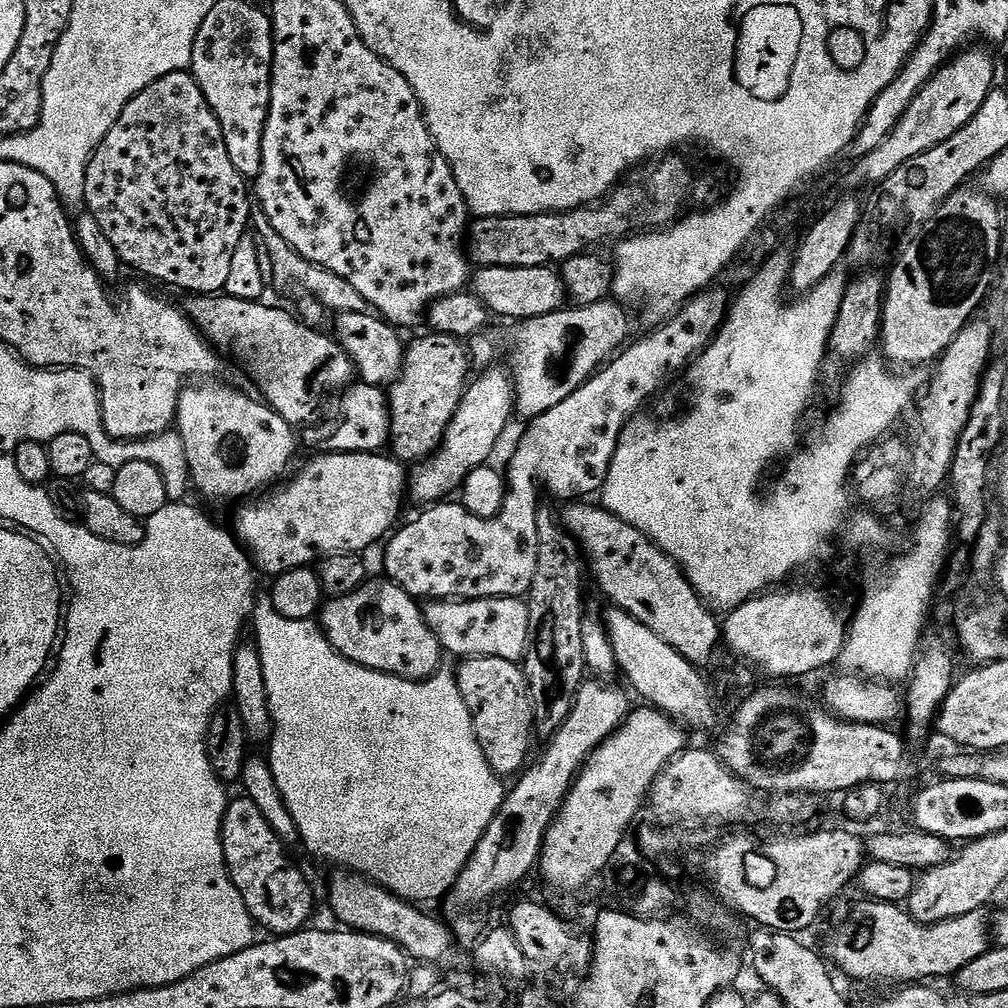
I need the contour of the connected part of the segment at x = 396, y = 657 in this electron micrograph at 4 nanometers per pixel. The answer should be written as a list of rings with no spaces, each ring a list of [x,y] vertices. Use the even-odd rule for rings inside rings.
[[[369,578],[358,590],[354,590],[345,596],[333,596],[323,605],[318,616],[318,623],[324,629],[324,637],[334,646],[338,654],[342,654],[350,662],[361,664],[364,668],[378,670],[379,672],[391,672],[394,676],[400,676],[403,680],[429,679],[440,667],[442,667],[442,649],[434,630],[424,617],[423,607],[416,597],[406,594],[402,586],[398,586],[393,580],[387,578]]]

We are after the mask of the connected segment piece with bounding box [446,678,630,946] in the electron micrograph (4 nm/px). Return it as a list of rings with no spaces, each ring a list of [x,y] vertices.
[[[596,678],[581,684],[566,722],[562,722],[560,729],[547,741],[548,749],[545,750],[544,757],[536,765],[533,763],[505,795],[498,814],[494,814],[486,834],[469,858],[468,865],[457,876],[455,888],[446,897],[447,919],[453,937],[459,943],[461,940],[469,946],[475,945],[482,935],[482,927],[476,921],[476,908],[482,907],[487,900],[494,899],[499,892],[526,879],[539,865],[546,830],[552,825],[552,819],[560,813],[580,769],[594,749],[602,741],[610,739],[612,733],[628,717],[628,696],[616,686],[615,683],[603,683]]]

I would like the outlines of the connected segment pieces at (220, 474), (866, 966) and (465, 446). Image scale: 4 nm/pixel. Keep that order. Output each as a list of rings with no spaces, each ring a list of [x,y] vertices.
[[[212,384],[209,388],[185,387],[181,391],[174,428],[182,438],[182,446],[186,446],[187,475],[192,475],[193,486],[208,500],[240,502],[255,497],[279,485],[293,471],[292,459],[296,456],[296,444],[298,448],[297,429],[286,423],[267,403],[253,396],[247,396],[236,388],[223,388],[220,384]]]
[[[871,898],[856,904],[844,916],[844,921],[832,932],[826,956],[837,969],[841,968],[856,980],[904,980],[900,982],[928,982],[931,976],[955,977],[974,958],[986,954],[990,947],[990,916],[984,908],[937,924],[920,924],[901,905],[882,904]]]
[[[489,367],[482,376],[473,379],[464,390],[464,397],[450,422],[450,426],[444,435],[444,441],[440,447],[428,457],[427,460],[419,461],[415,465],[416,469],[410,472],[410,496],[420,503],[420,506],[431,506],[443,501],[452,491],[463,489],[464,480],[478,466],[489,463],[493,458],[492,451],[496,448],[496,443],[504,436],[504,431],[508,428],[508,419],[514,416],[514,405],[516,403],[516,389],[513,377],[504,368]]]

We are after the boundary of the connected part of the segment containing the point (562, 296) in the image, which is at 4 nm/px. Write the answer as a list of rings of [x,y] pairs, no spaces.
[[[555,267],[547,268],[480,268],[474,276],[474,295],[487,306],[493,317],[505,316],[508,320],[523,322],[530,318],[558,312],[566,304],[566,289],[560,273]]]

